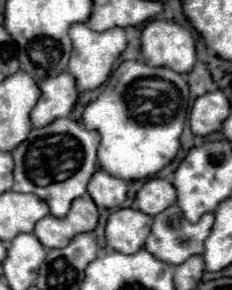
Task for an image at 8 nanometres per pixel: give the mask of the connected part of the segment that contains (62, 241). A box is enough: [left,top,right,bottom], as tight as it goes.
[33,195,97,249]

